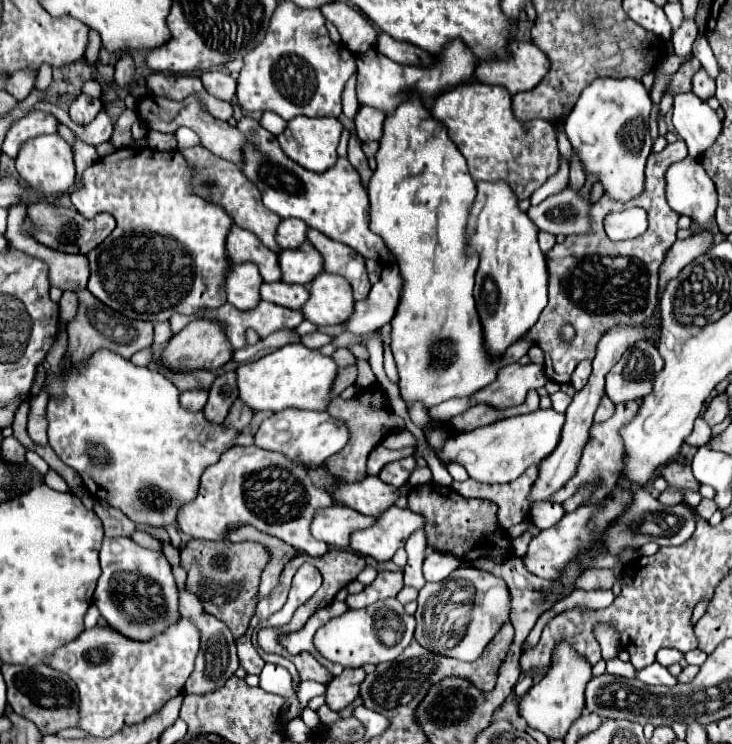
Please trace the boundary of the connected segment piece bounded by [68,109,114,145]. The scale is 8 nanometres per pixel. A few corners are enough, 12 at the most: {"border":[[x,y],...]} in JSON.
{"border":[[106,109],[88,127],[68,127],[88,145],[108,141],[114,131]]}

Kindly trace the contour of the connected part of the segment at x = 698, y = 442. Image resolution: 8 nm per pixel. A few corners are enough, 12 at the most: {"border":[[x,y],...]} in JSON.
{"border":[[698,419],[688,443],[694,447],[706,445],[710,427],[704,419]]}

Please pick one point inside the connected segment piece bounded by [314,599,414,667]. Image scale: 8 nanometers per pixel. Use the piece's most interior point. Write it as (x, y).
(350, 640)

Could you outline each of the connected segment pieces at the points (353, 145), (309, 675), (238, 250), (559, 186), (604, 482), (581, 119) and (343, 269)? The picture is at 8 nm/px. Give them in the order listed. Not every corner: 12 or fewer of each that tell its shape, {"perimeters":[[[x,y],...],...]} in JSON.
{"perimeters":[[[356,135],[349,139],[347,155],[360,173],[362,185],[370,181],[372,171],[360,149]],[[310,653],[290,657],[300,679],[330,683],[334,675]],[[232,225],[230,263],[254,263],[264,281],[280,281],[276,253],[250,231]],[[560,155],[560,167],[530,197],[532,205],[560,193],[568,183],[568,161]],[[636,401],[618,403],[608,421],[594,423],[578,473],[552,497],[564,503],[596,485],[584,505],[608,495],[620,467],[620,429]],[[634,77],[594,79],[566,119],[586,173],[644,189],[652,101]],[[308,229],[306,239],[324,257],[324,271],[342,275],[354,301],[366,299],[364,257],[352,247]]]}

